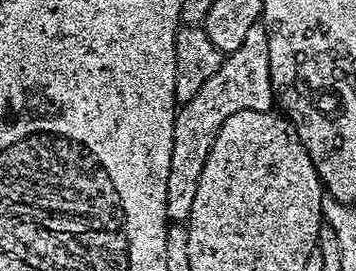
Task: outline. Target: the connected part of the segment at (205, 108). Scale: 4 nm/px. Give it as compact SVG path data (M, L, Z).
M261 23L252 26L244 37L244 46L240 50L229 53L223 59L220 70L196 90L196 98L192 102L181 105L174 113L174 141L172 142L172 158L166 165L166 218L170 222L189 221L192 214L192 201L196 198L196 189L200 187L200 174L204 170L204 162L208 162L208 154L212 150L212 142L216 142L216 134L232 114L241 112L269 112L275 107L272 90L272 66L268 62L268 38L266 29Z

